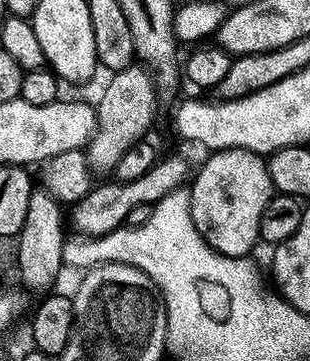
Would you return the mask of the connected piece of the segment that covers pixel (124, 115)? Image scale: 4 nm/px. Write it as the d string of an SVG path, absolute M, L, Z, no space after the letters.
M134 64L127 69L116 71L100 100L96 103L97 131L86 147L85 154L88 165L92 171L107 172L114 171L121 156L127 148L140 141L151 126L157 106L159 107L159 96L156 92L156 83L152 75L140 65Z

